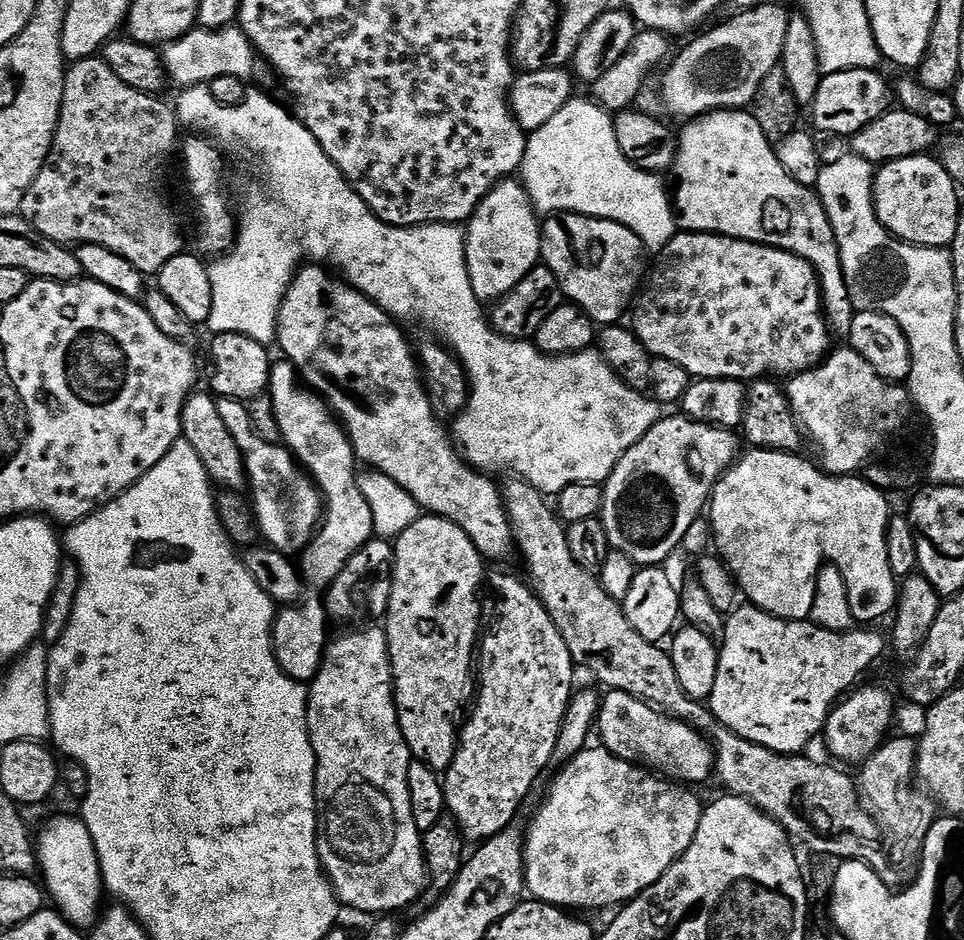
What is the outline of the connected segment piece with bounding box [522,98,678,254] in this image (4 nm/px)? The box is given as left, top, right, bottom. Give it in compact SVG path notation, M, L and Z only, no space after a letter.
M573 98L568 101L566 106L562 106L562 110L558 110L558 114L554 114L554 118L550 118L550 122L546 122L546 126L542 126L536 132L528 136L528 145L524 151L524 163L522 165L522 183L524 189L528 191L528 196L532 199L532 204L536 207L537 213L555 214L558 212L577 212L583 216L597 216L603 220L613 220L619 224L625 224L630 230L634 230L634 234L638 234L639 238L645 244L647 251L652 254L658 254L663 248L671 242L672 237L678 231L678 217L674 211L673 201L670 199L670 192L664 189L664 184L659 175L655 172L643 172L638 166L634 166L626 158L626 154L622 154L622 149L618 147L618 138L614 138L614 116L613 113L607 112L601 104L597 104L591 98L579 100Z

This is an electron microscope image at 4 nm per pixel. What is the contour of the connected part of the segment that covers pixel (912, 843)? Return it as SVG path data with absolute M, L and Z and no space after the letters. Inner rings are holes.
M910 738L887 739L868 760L864 761L857 775L857 787L861 799L876 818L877 824L887 833L886 840L892 843L892 856L896 860L915 861L924 851L926 834L939 817L940 808L927 792L916 787L916 745Z

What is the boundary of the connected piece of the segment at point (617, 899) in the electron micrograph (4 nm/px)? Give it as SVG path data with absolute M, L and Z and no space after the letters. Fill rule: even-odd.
M603 746L585 747L584 751L568 761L559 769L556 781L552 784L552 789L548 792L548 797L544 800L544 805L536 812L536 817L532 820L532 825L527 825L524 838L524 882L531 899L541 900L543 904L554 904L557 908L565 910L580 910L576 908L612 908L623 906L635 896L641 896L647 888L652 888L666 870L676 860L684 855L685 850L694 842L694 834L698 834L698 822L702 811L702 803L695 796L691 787L679 782L673 782L659 774L653 774L649 769L632 763L630 760L618 758L613 752L609 752Z

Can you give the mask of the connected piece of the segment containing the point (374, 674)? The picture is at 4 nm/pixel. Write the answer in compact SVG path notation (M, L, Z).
M383 627L380 628L364 628L361 632L348 632L345 636L340 636L331 641L324 650L324 665L320 668L320 673L310 681L308 688L308 733L310 734L310 742L314 746L314 754L317 758L316 765L316 790L318 793L318 823L316 826L316 849L320 855L320 866L324 869L324 873L328 876L328 881L332 884L332 889L336 891L337 901L345 909L353 908L356 912L376 912L375 914L396 914L399 908L404 908L407 904L412 904L420 895L423 894L424 888L428 884L428 865L424 862L424 842L422 833L418 830L418 826L414 826L414 814L410 814L410 786L408 785L408 771L413 762L413 754L406 746L406 738L400 729L398 722L398 714L396 713L396 694L392 687L392 663L388 657L388 634Z

